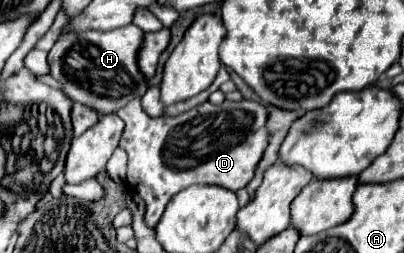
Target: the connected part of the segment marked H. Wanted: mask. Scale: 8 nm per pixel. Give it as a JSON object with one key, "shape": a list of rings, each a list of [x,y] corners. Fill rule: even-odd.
{"shape":[[[135,24],[109,32],[83,30],[63,32],[49,52],[51,76],[63,84],[63,92],[73,100],[95,108],[99,114],[117,112],[133,98],[147,92],[147,80],[137,70],[137,52],[143,42],[143,30]]]}

